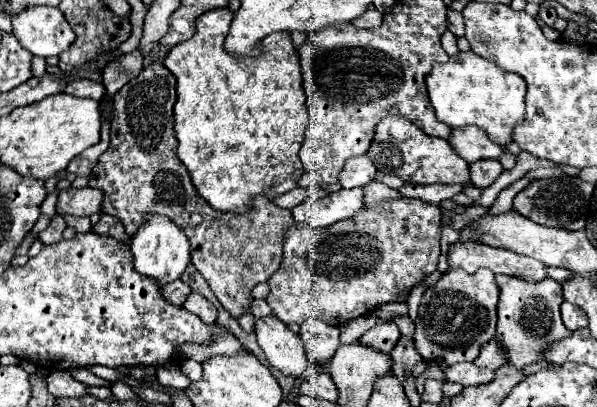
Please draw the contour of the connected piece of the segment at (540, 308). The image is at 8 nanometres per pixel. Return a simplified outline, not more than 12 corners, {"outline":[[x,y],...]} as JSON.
{"outline":[[504,274],[496,338],[508,364],[542,360],[562,324],[562,286]]}

